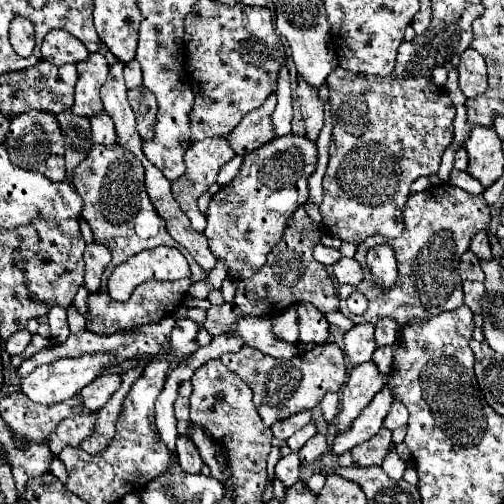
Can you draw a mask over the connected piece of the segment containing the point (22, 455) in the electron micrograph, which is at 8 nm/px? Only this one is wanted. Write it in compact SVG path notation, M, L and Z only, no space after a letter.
M10 441L6 451L10 455L10 465L12 465L12 473L14 473L18 495L22 495L26 481L30 477L44 475L48 471L48 467L50 467L52 459L54 459L54 453L50 451L48 443L32 445L28 451L18 451L14 447L14 443Z

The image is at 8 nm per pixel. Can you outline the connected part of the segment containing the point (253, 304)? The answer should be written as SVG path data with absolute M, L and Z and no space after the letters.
M300 205L294 211L294 215L290 217L280 243L274 247L274 251L270 251L268 263L260 271L256 271L250 279L242 279L236 283L236 297L232 303L226 303L222 307L212 305L208 309L208 315L204 321L206 331L210 331L210 335L216 337L216 335L222 335L222 333L234 329L236 319L242 315L274 317L298 301L312 303L322 313L336 311L338 293L334 287L334 279L328 275L326 267L322 263L318 263L312 255L312 251L318 245L322 235L324 235L324 229L308 217L306 205Z

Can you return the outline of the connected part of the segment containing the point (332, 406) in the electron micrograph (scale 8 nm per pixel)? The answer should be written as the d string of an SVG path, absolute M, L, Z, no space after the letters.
M328 391L326 395L324 395L324 399L322 399L322 403L320 403L320 407L322 407L322 413L324 413L324 419L328 421L328 423L332 423L334 419L336 419L336 415L338 415L338 403L340 403L340 399L338 399L338 395L332 391Z

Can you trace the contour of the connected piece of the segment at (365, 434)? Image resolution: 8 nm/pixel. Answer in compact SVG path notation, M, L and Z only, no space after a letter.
M384 385L384 389L372 399L372 403L362 411L362 415L354 421L354 427L350 427L350 431L338 435L334 439L334 447L332 451L342 455L344 451L350 451L354 445L370 439L372 435L378 433L378 429L382 427L384 417L388 415L390 407L394 403L394 395L392 395L392 387Z

